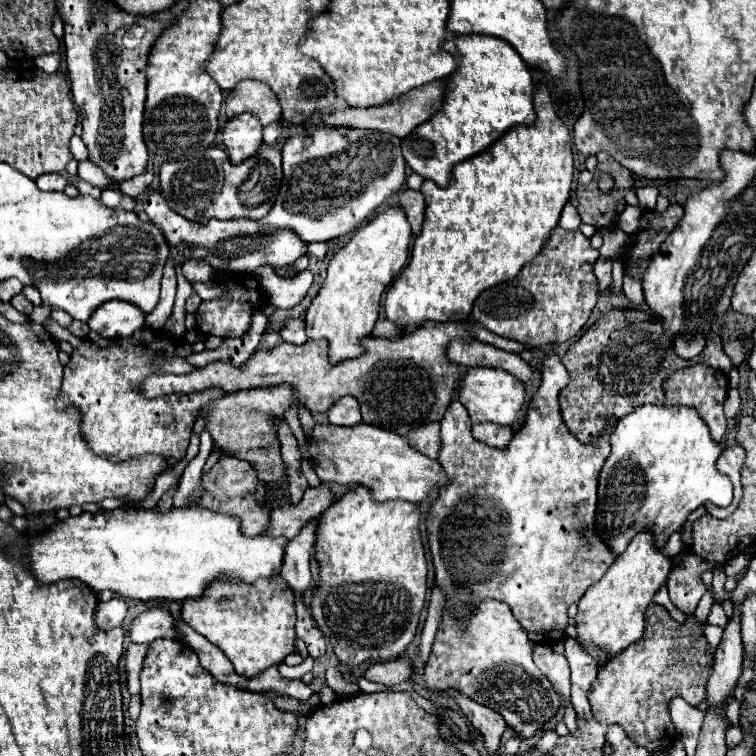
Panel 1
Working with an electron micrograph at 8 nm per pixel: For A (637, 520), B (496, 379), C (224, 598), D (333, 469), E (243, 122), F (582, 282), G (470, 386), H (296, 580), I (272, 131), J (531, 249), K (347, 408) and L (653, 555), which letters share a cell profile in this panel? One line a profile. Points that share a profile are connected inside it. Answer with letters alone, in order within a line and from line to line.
A
B G
C
D
E
F
H
I
J
K
L

